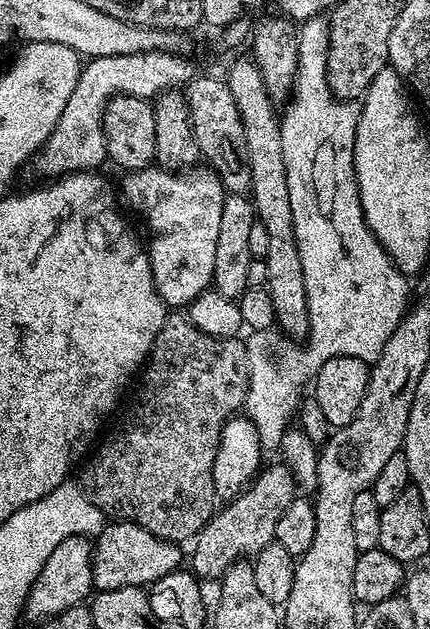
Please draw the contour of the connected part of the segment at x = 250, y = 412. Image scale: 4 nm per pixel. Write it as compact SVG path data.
M322 17L307 19L301 24L298 33L298 78L294 80L294 90L292 98L289 100L288 106L285 108L284 116L281 118L282 125L282 144L284 145L284 165L288 173L288 197L292 200L292 219L294 228L296 229L296 239L298 248L300 249L300 263L304 265L304 289L308 297L308 317L310 318L310 333L305 336L304 343L306 347L301 347L301 342L295 341L293 338L287 337L285 334L277 333L254 333L245 340L246 352L248 353L248 365L250 366L250 388L246 394L246 402L244 404L244 415L255 426L256 433L259 435L259 445L263 452L277 452L282 445L282 437L291 426L290 418L294 415L294 410L298 407L298 402L302 399L302 390L307 390L308 384L318 374L318 370L324 365L324 361L328 361L332 357L356 357L363 359L368 365L373 364L375 359L380 357L380 353L384 353L384 345L388 345L388 337L392 337L392 333L396 329L396 325L400 325L403 315L406 314L411 306L410 287L412 291L412 283L407 276L395 267L394 262L388 257L388 253L380 245L380 241L370 226L366 224L366 217L362 212L362 201L358 192L358 177L354 168L354 142L356 141L356 133L358 132L358 116L360 107L357 102L338 99L332 93L328 77L326 76L326 62L328 61L328 49L330 48L330 29L327 20Z

